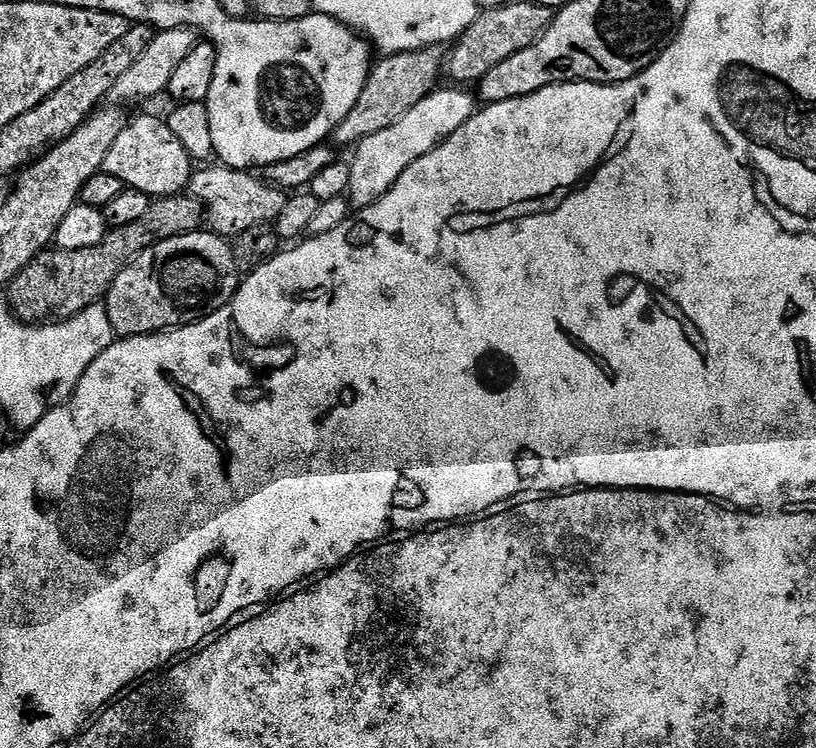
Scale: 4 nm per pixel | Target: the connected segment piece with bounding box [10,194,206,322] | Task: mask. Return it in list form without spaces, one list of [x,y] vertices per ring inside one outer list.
[[[177,194],[153,199],[150,210],[146,210],[143,218],[138,222],[130,222],[130,226],[122,226],[109,231],[98,246],[90,246],[82,250],[45,250],[36,257],[32,263],[27,264],[10,285],[10,307],[18,320],[25,322],[52,322],[69,320],[80,312],[85,312],[91,304],[99,304],[105,299],[121,270],[131,264],[137,256],[140,256],[153,244],[160,240],[169,240],[175,236],[181,236],[187,232],[199,232],[206,220],[206,209],[199,200],[195,200],[191,194]]]

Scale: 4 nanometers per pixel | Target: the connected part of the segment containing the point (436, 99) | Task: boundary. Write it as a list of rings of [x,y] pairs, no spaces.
[[[448,86],[452,88],[437,87],[435,92],[430,93],[418,106],[412,107],[403,118],[398,118],[394,126],[389,126],[386,130],[378,130],[378,134],[370,134],[370,138],[360,141],[355,145],[356,152],[350,157],[352,170],[350,172],[350,186],[347,195],[350,197],[350,204],[353,209],[368,208],[382,198],[402,178],[406,169],[418,162],[430,150],[434,150],[458,126],[462,126],[469,118],[478,111],[478,100],[460,86]]]

